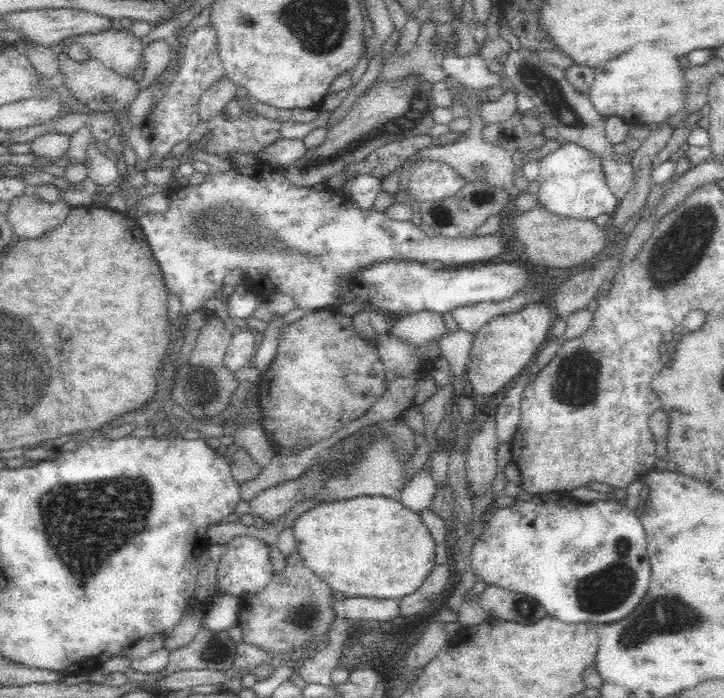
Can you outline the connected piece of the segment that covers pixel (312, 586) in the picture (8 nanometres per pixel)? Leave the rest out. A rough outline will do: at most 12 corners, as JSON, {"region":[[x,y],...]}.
{"region":[[298,551],[241,598],[246,644],[278,654],[323,645],[332,588]]}

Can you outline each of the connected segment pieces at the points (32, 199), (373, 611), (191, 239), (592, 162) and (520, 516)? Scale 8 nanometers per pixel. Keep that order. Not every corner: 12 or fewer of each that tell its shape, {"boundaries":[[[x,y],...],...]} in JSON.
{"boundaries":[[[31,191],[9,200],[7,219],[20,239],[60,226],[74,206]],[[346,597],[346,618],[358,622],[392,620],[399,599]],[[213,170],[137,218],[168,292],[201,308],[236,267],[262,298],[336,307],[386,259],[492,262],[450,237],[294,186]],[[578,143],[538,161],[538,206],[611,215],[619,202],[601,160]],[[619,500],[496,508],[477,580],[564,623],[648,592],[646,531]]]}

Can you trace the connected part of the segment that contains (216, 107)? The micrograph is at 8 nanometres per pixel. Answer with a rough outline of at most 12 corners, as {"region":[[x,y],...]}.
{"region":[[226,76],[211,84],[199,100],[200,121],[222,113],[236,97]]}

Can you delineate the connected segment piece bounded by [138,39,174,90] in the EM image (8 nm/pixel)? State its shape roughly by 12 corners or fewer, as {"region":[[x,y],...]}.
{"region":[[166,39],[143,45],[140,90],[150,86],[173,59]]}

